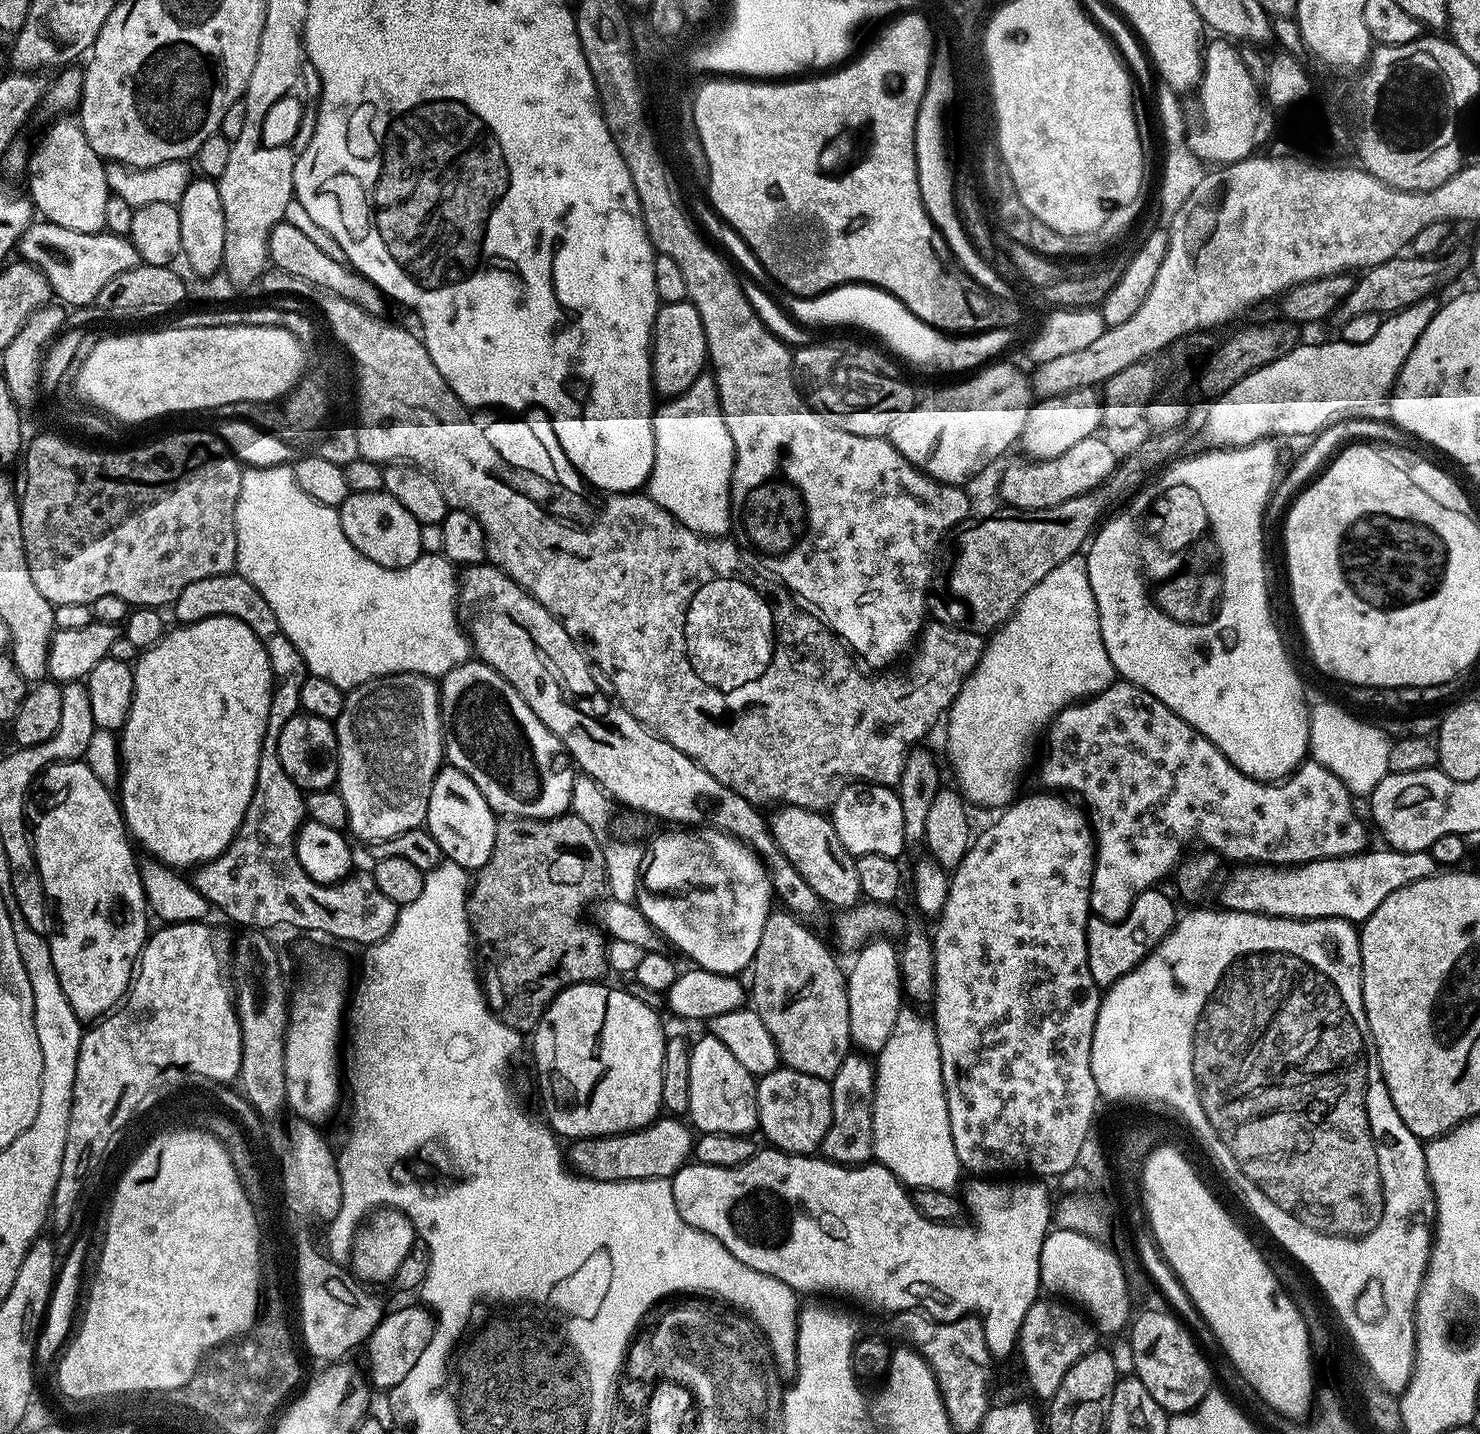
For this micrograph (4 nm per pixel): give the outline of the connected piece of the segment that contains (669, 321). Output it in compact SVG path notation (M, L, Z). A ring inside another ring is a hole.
M687 299L661 304L652 327L652 383L661 397L680 396L705 371L708 343L698 310Z

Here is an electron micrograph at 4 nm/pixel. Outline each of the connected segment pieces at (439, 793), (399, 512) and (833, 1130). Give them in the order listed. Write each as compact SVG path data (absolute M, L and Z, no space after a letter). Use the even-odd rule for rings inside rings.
M441 767L430 790L426 827L447 859L469 870L479 870L490 858L496 837L497 813L486 802L482 790L456 768Z
M383 490L353 492L346 498L346 502L340 505L338 511L346 538L350 538L352 545L362 554L366 554L366 558L370 558L370 562L378 562L378 566L387 568L405 568L422 554L422 547L420 548L422 525L416 521L414 514L410 514L410 510L406 510L406 506L402 506L402 502L398 502L398 498L394 498L389 492Z
M849 1054L842 1062L842 1066L838 1066L838 1074L832 1076L830 1083L832 1085L832 1121L830 1130L826 1130L826 1138L820 1143L819 1151L823 1159L833 1160L836 1164L855 1166L869 1163L874 1156L872 1103L876 1085L875 1063L867 1055Z

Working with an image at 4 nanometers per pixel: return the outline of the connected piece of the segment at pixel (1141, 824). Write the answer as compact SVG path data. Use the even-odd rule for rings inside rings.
M1114 682L1096 696L1089 696L1087 700L1082 700L1079 704L1069 704L1048 725L1047 736L1048 745L1044 748L1044 761L1040 764L1040 780L1045 784L1042 784L1045 789L1055 790L1060 794L1071 794L1073 797L1081 796L1085 800L1083 803L1086 805L1086 815L1092 825L1092 834L1096 837L1096 865L1092 875L1090 909L1099 919L1111 924L1125 920L1130 906L1136 901L1138 894L1142 894L1147 888L1157 887L1161 883L1159 880L1164 880L1167 876L1169 879L1180 867L1180 861L1193 847L1192 843L1216 852L1225 861L1236 860L1232 862L1240 866L1245 864L1295 866L1311 860L1353 856L1369 847L1368 828L1360 821L1360 816L1356 813L1355 806L1352 805L1354 803L1352 793L1348 791L1342 778L1338 778L1326 766L1308 758L1304 763L1299 764L1290 775L1285 776L1282 782L1250 778L1246 774L1242 774L1242 770L1238 770L1238 766L1234 766L1228 761L1226 754L1222 754L1222 750L1218 750L1218 746L1214 746L1214 742L1210 742L1201 732L1194 730L1194 726L1190 726L1185 720L1178 718L1178 714L1174 714L1174 710L1170 710L1161 700L1154 698L1154 694L1133 684Z

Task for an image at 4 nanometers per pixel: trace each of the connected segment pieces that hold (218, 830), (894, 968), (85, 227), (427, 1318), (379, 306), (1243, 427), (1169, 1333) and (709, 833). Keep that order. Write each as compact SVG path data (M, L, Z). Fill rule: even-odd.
M211 616L193 624L176 626L176 629L165 634L151 648L143 649L134 661L134 698L130 706L130 714L119 733L119 758L122 761L122 771L118 783L118 803L124 813L124 827L129 837L137 845L145 848L147 855L175 870L182 868L195 869L202 864L209 864L218 858L230 846L234 834L242 826L242 818L246 814L246 806L250 806L250 798L254 794L256 775L260 753L264 750L264 735L270 714L272 701L272 663L268 650L262 641L256 637L254 630L241 620L232 616Z
M872 938L855 953L856 961L846 972L850 1002L852 1048L864 1054L879 1054L894 1034L894 1022L902 1011L900 957L895 943L888 938Z
M56 118L44 132L40 145L28 157L26 181L27 195L32 207L43 219L54 222L58 226L66 226L66 230L78 230L82 234L94 234L105 231L106 202L109 198L106 182L106 164L86 142L86 134L80 129L79 123L72 118Z
M412 1304L409 1308L396 1308L393 1312L391 1309L369 1334L366 1341L366 1349L368 1348L366 1376L373 1389L397 1388L402 1378L406 1378L406 1374L414 1370L418 1358L422 1358L422 1350L430 1346L432 1336L436 1332L436 1322L433 1313L427 1307L417 1304Z
M286 222L275 224L272 228L268 242L268 259L272 268L281 268L286 270L286 274L294 274L294 278L302 278L314 286L330 290L334 294L362 306L362 310L373 314L385 311L383 308L386 300L380 289L365 280L347 263L334 262L334 258L326 258L326 254L322 254L320 247L314 246L311 238L306 238L306 234L302 234L302 230L290 226Z
M1432 298L1381 319L1378 334L1370 342L1347 344L1333 338L1329 344L1297 343L1276 361L1253 370L1224 393L1217 395L1204 412L1200 440L1205 449L1241 448L1265 438L1305 436L1311 438L1359 400L1387 397L1410 350L1422 338L1422 330L1434 318L1438 304Z
M1165 1311L1144 1312L1131 1321L1130 1341L1136 1367L1134 1374L1165 1412L1188 1412L1200 1405L1202 1398L1213 1387L1212 1372L1208 1369L1207 1358L1194 1342L1193 1333L1171 1311Z
M716 828L668 830L644 848L634 901L640 913L695 967L736 976L751 965L762 926L774 911L774 893L764 862L748 845Z

